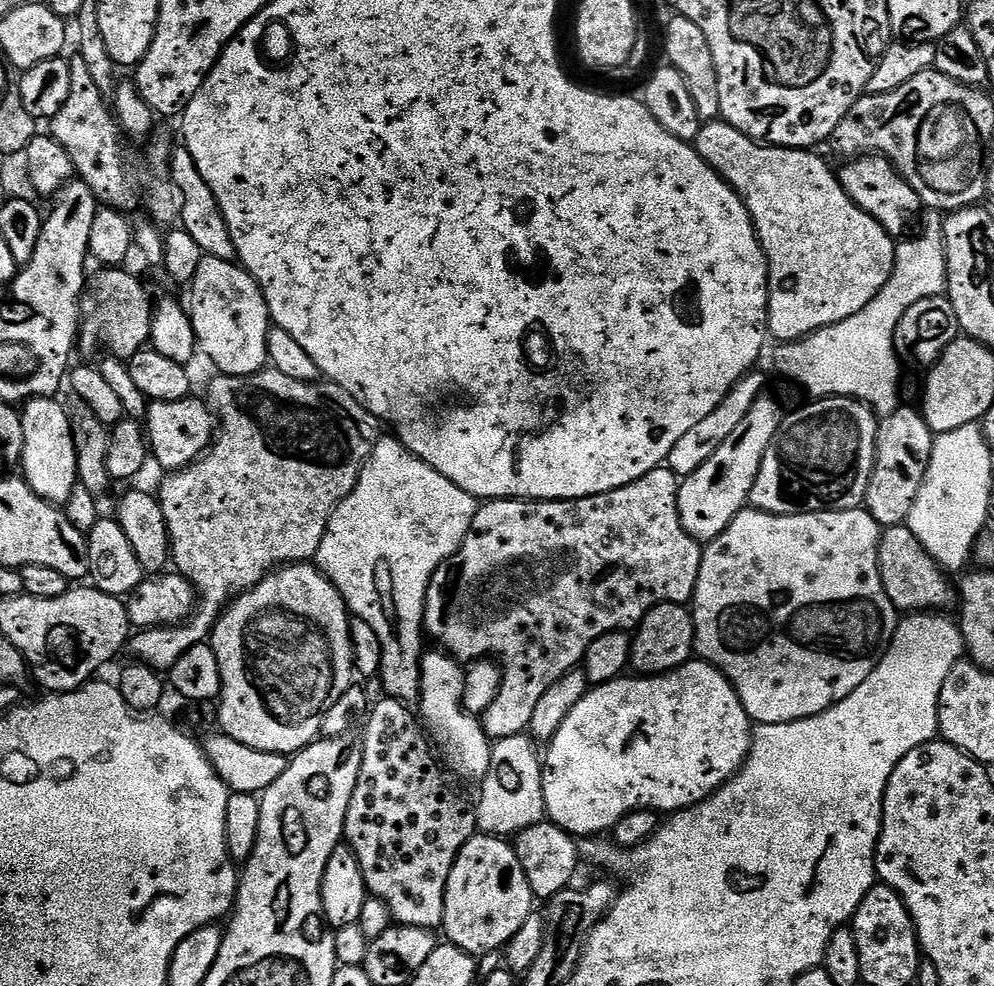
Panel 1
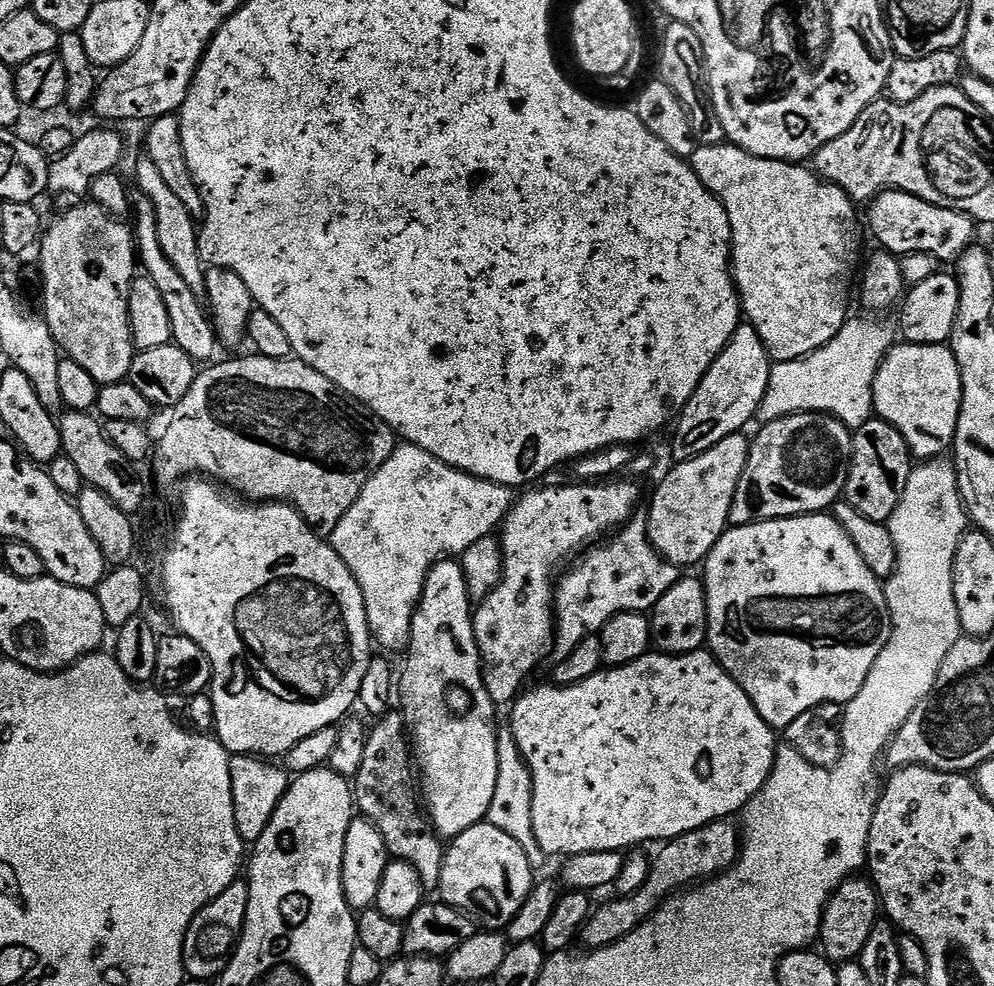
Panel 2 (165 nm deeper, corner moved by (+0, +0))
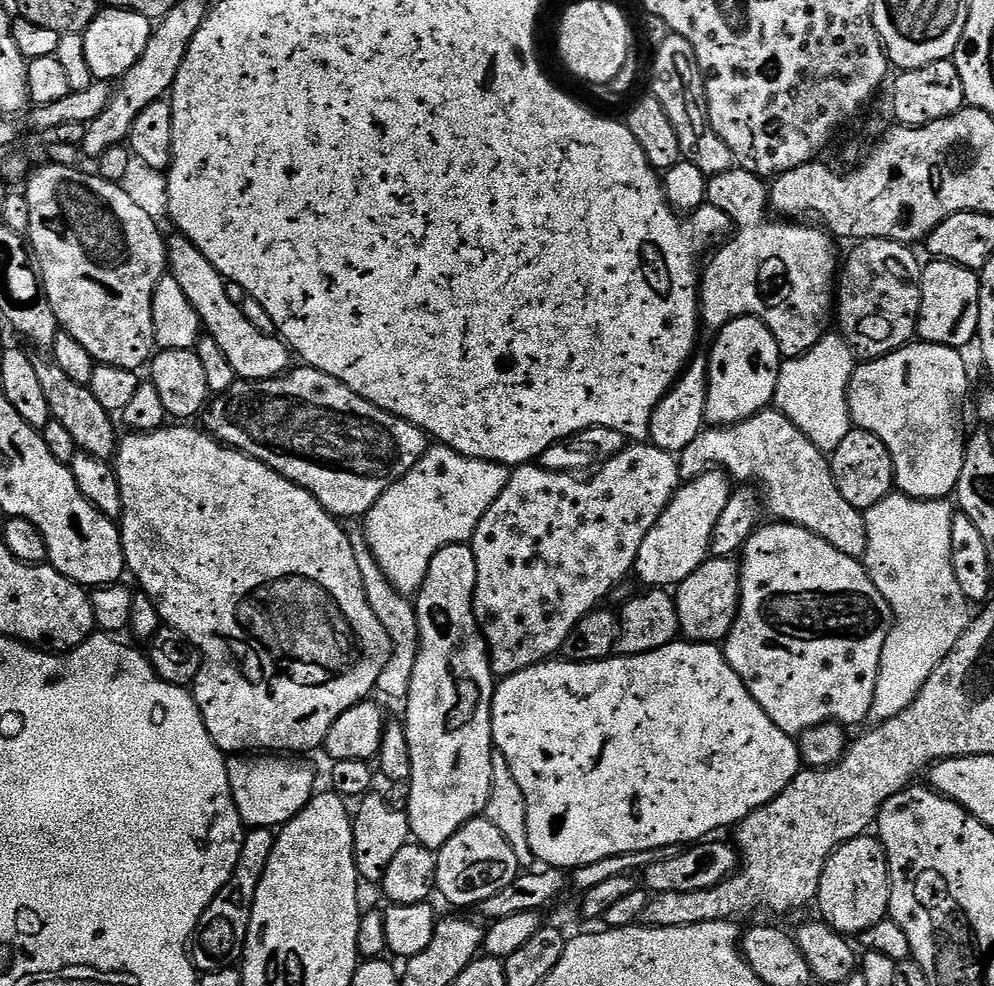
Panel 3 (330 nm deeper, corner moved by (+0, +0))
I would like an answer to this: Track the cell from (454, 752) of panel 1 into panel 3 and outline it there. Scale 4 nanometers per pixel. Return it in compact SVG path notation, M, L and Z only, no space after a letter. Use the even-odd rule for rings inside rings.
M469 543L451 544L438 550L437 554L430 560L430 567L427 570L423 586L417 592L414 605L417 614L417 626L419 630L419 646L411 684L407 698L404 700L406 716L402 718L406 730L406 740L410 747L411 778L408 781L408 826L411 837L419 844L427 846L432 851L439 851L439 848L449 841L450 838L462 827L462 825L481 815L489 802L490 790L493 780L492 754L494 745L492 742L492 700L495 692L496 678L492 675L491 660L488 657L488 644L477 626L476 615L473 612L473 594L477 588L477 562L474 560L474 552Z

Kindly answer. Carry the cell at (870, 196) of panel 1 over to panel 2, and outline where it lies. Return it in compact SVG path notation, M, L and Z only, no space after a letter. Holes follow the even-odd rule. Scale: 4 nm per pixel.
M889 190L887 192L879 192L872 201L867 205L868 220L866 216L866 228L872 231L872 236L877 240L879 247L883 251L892 253L897 258L912 256L915 252L918 254L926 254L932 256L938 262L955 262L959 260L960 255L968 248L973 247L976 236L976 228L978 229L977 221L965 212L958 210L950 210L942 206L934 206L930 202L926 202L917 196L911 196L909 192L897 192Z

